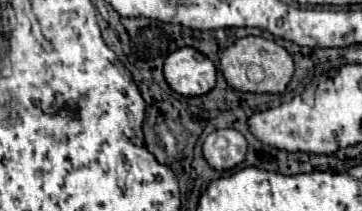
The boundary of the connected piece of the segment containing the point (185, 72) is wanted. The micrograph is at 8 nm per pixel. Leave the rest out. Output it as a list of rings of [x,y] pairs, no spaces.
[[[182,47],[166,57],[164,77],[176,93],[196,97],[208,93],[216,85],[216,67],[200,51]]]

